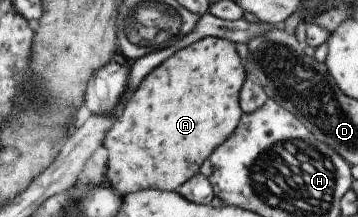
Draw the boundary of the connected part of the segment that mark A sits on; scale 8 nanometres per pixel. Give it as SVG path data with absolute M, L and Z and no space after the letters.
M204 37L164 59L140 81L104 137L107 185L116 189L120 196L143 189L175 192L184 181L199 174L202 162L238 125L242 115L238 93L246 75L234 43L218 37Z

